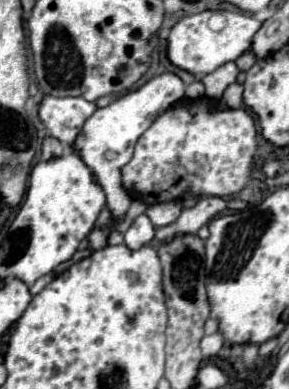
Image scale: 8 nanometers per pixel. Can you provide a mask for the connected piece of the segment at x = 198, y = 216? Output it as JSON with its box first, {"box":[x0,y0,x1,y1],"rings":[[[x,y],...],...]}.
{"box":[152,196,226,246],"rings":[[[202,196],[192,208],[184,208],[180,218],[164,228],[156,228],[156,238],[152,246],[158,246],[158,242],[170,240],[174,234],[196,234],[204,224],[208,224],[216,214],[226,210],[226,200],[218,196]]]}

